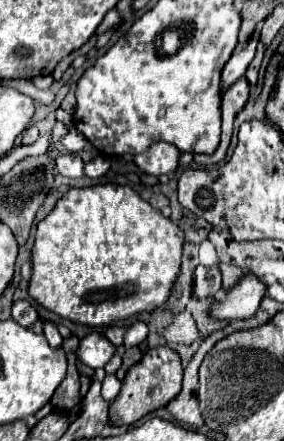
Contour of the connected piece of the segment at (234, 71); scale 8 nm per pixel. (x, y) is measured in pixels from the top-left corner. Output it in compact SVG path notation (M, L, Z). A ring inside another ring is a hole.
M256 28L254 34L252 34L252 38L250 38L250 42L248 42L248 46L246 46L244 50L236 50L236 52L232 54L232 58L226 62L226 66L224 66L224 70L222 70L220 96L222 96L222 92L228 90L228 86L232 86L236 80L240 80L240 76L244 76L248 64L250 64L252 58L254 58L258 40L260 40L260 30Z

